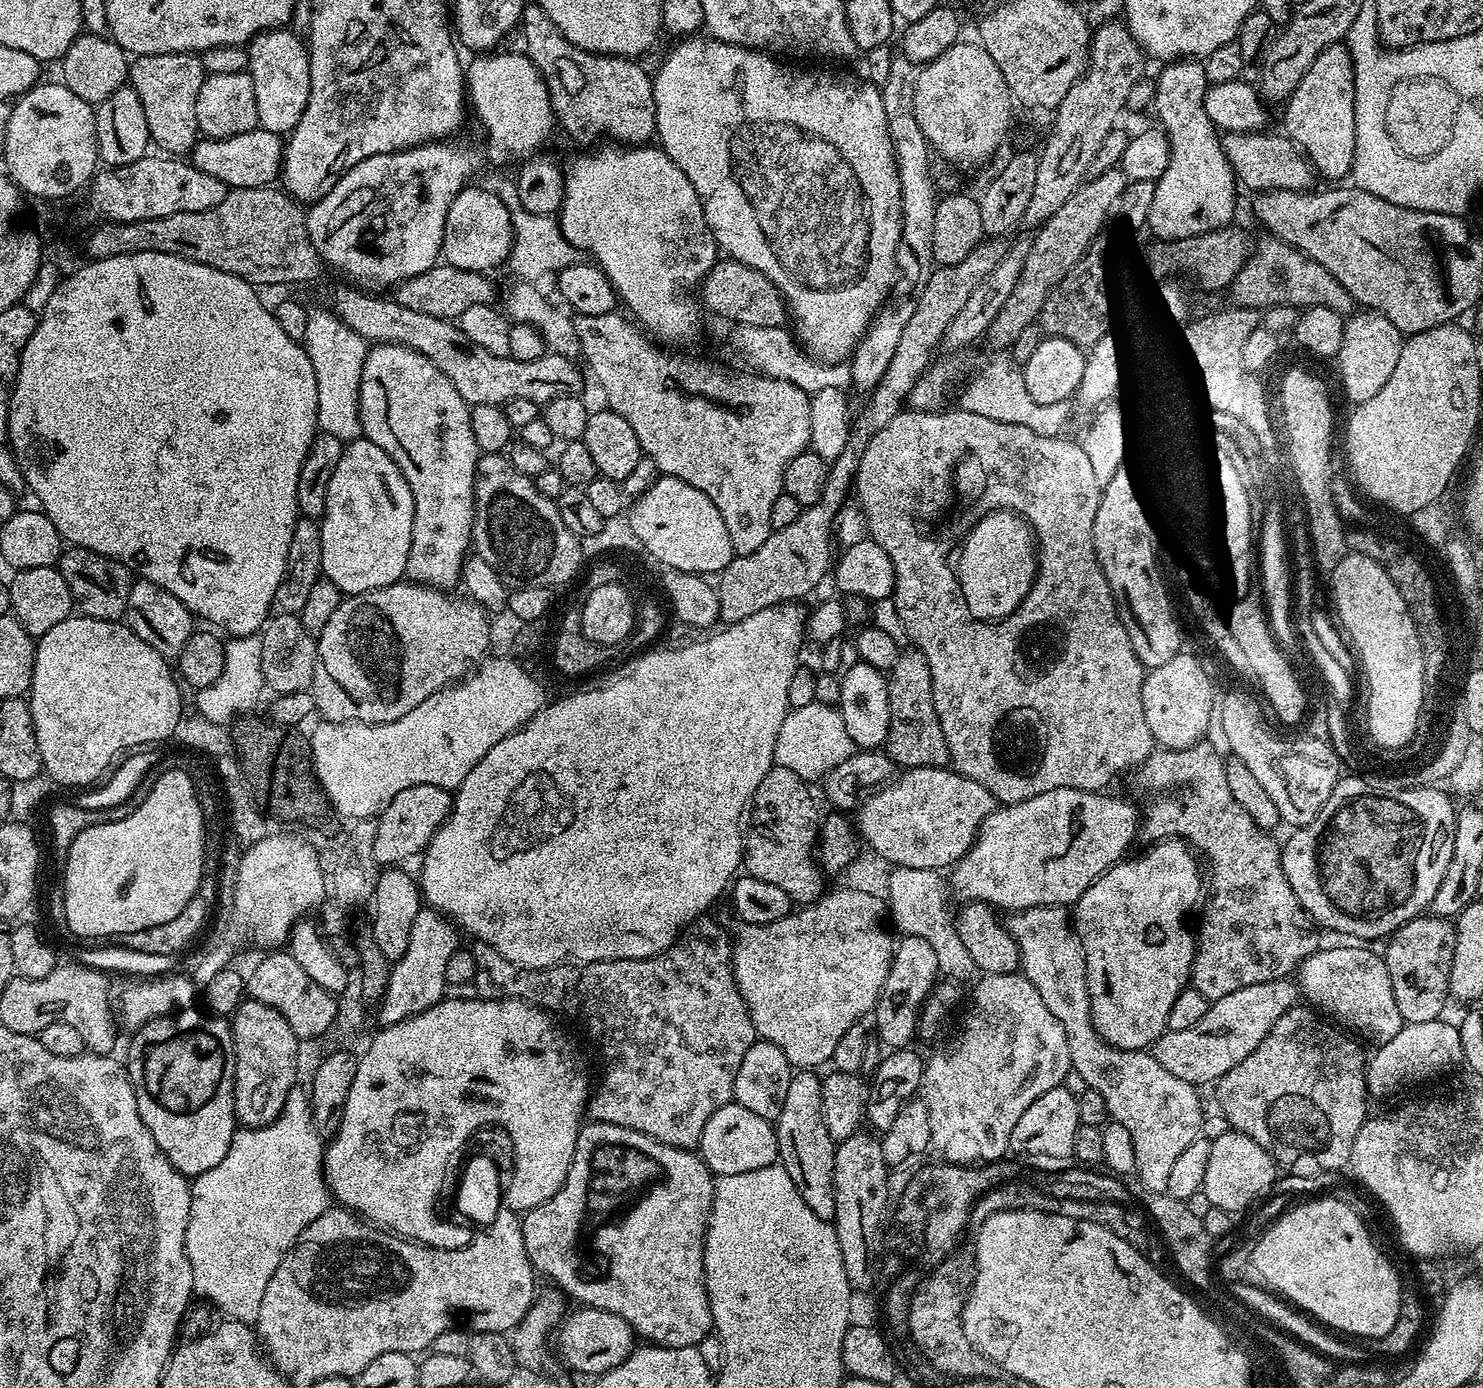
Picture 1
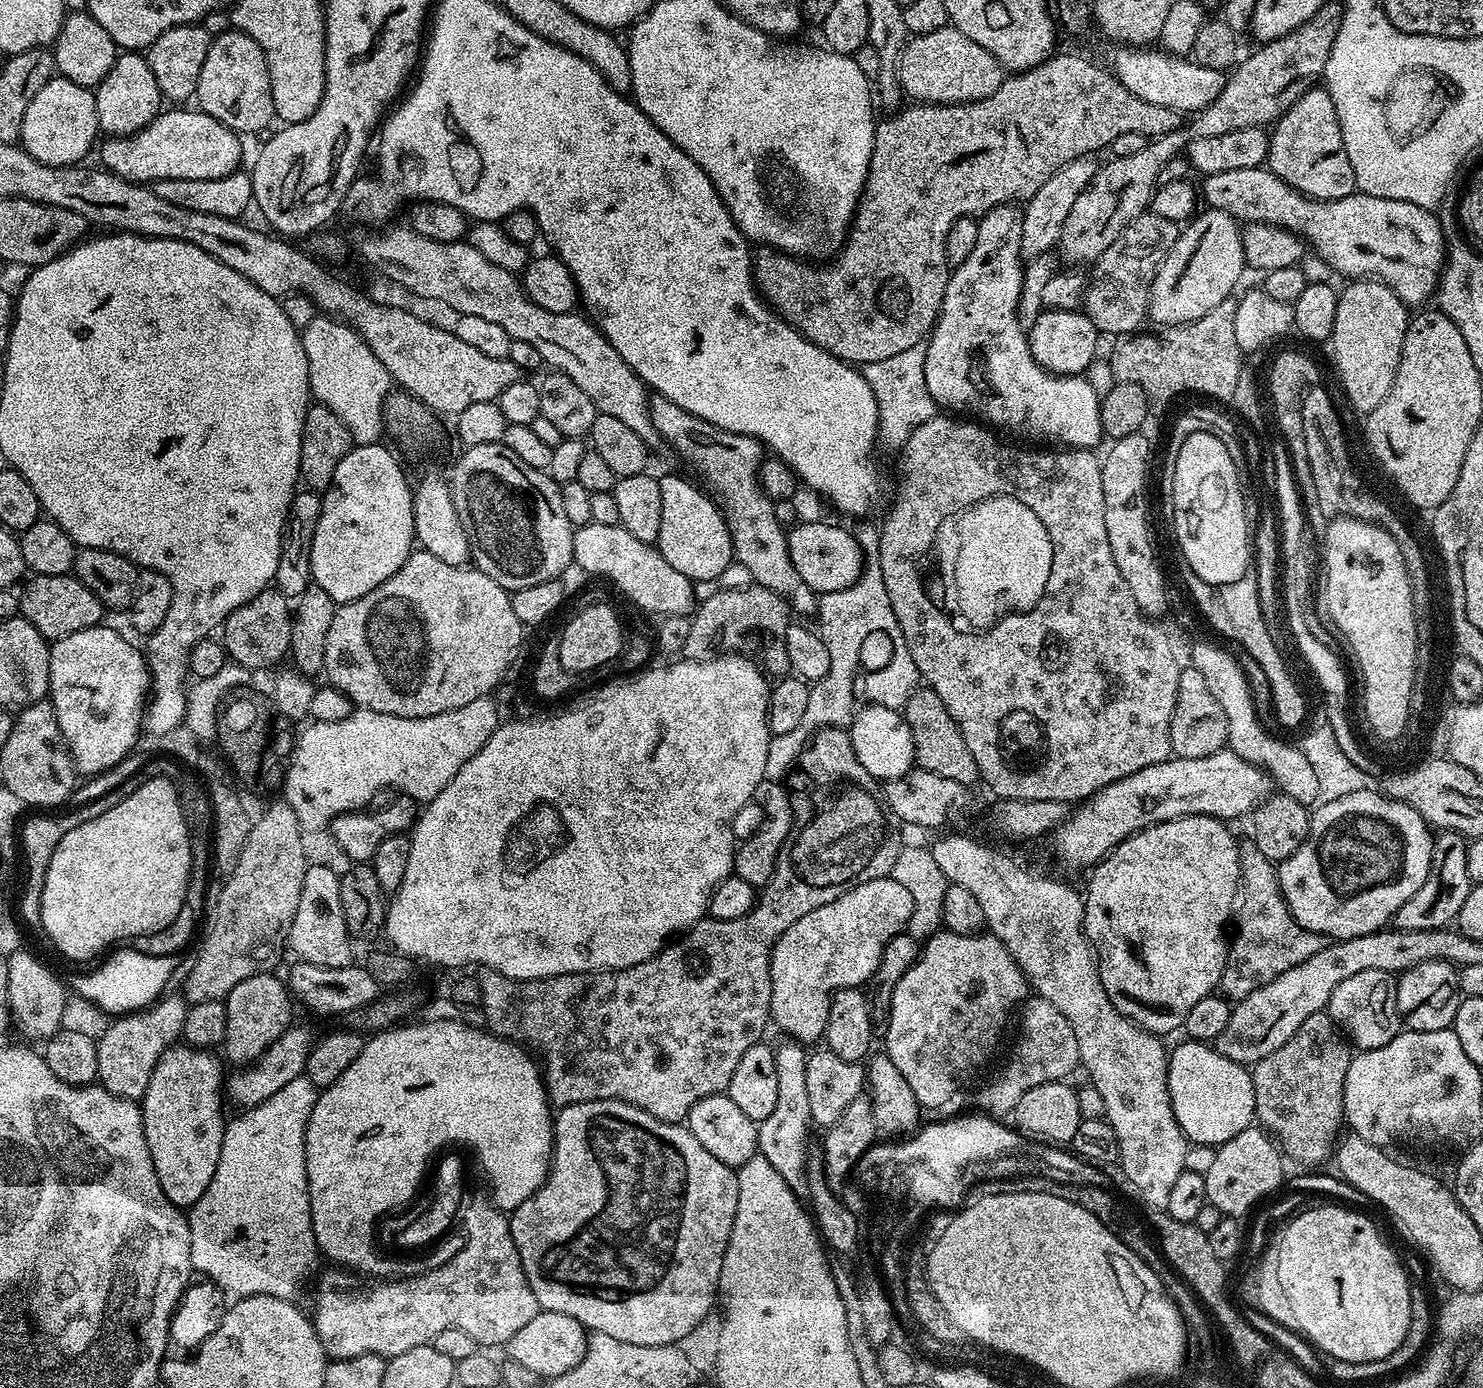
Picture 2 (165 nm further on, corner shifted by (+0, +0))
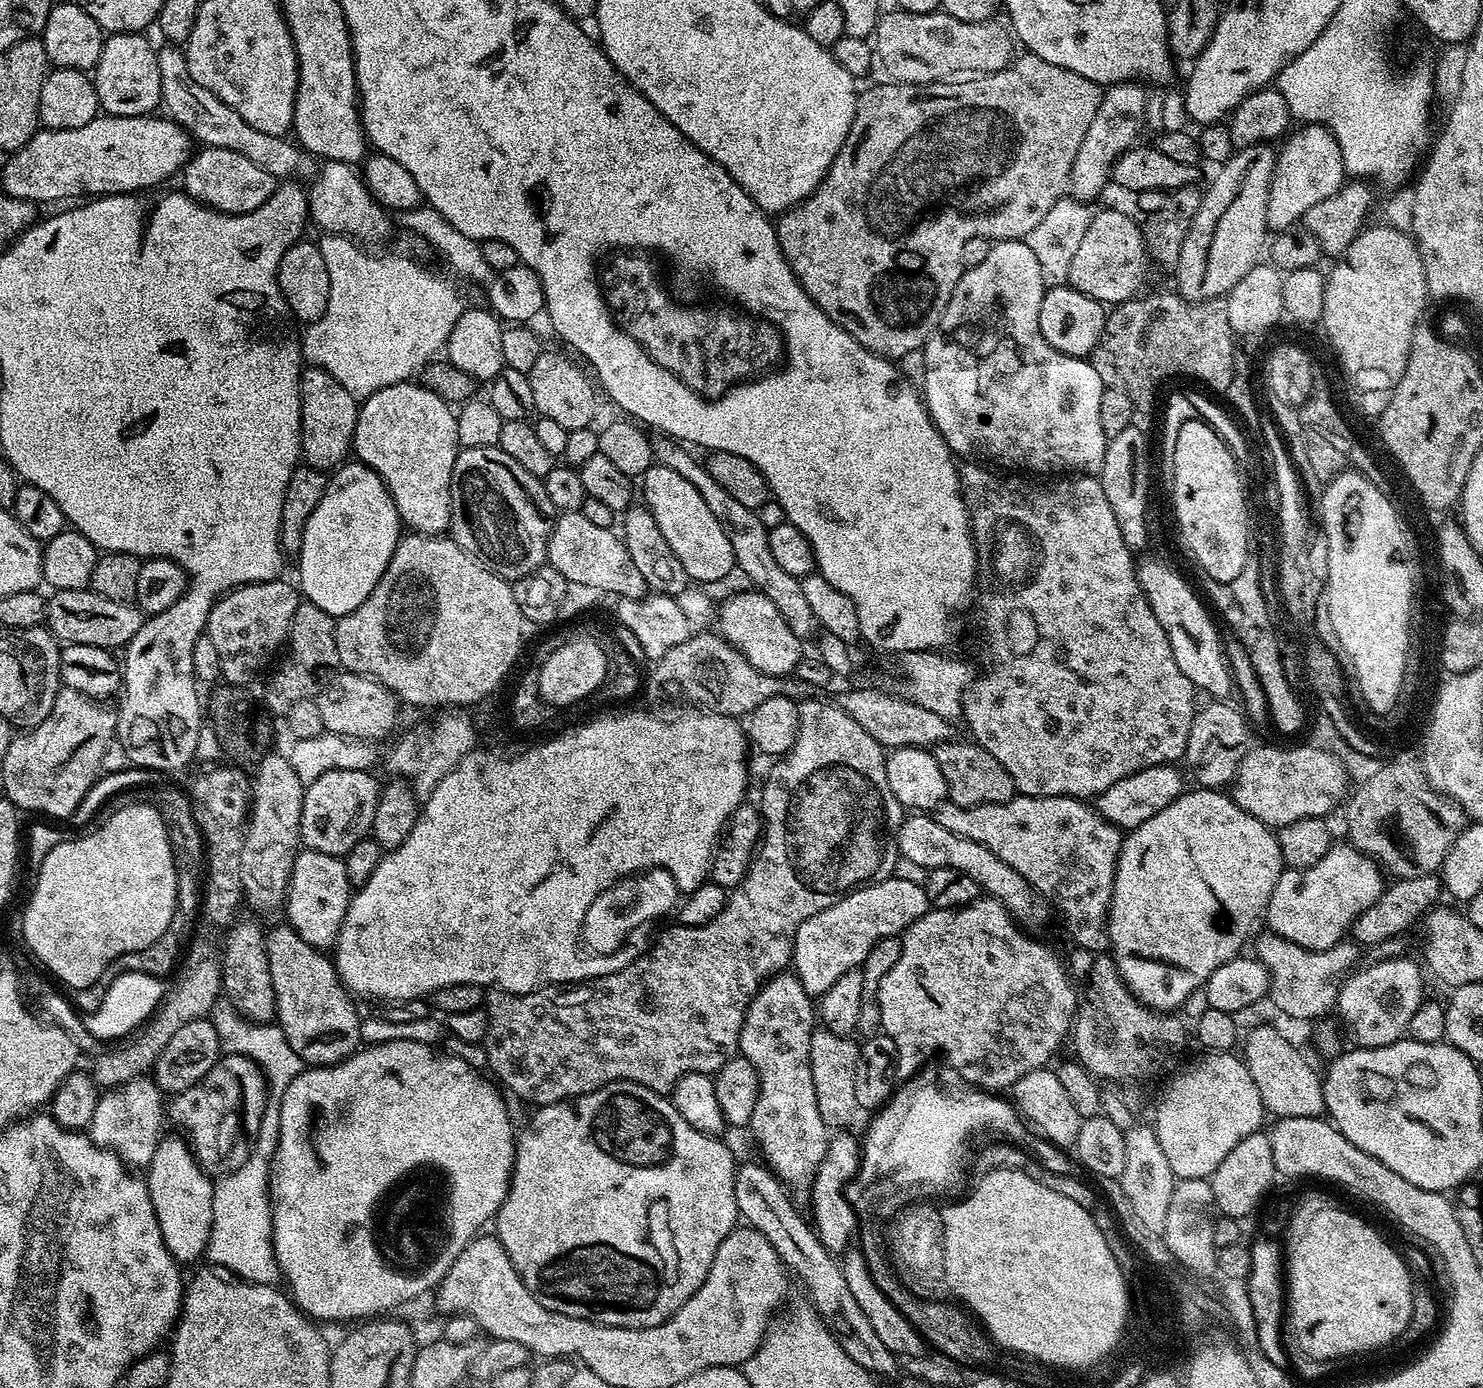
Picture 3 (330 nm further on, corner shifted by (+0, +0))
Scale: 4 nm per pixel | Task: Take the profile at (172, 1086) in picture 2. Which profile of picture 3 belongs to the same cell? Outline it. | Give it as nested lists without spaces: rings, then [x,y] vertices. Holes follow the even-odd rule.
[[[165,1135],[161,1139],[154,1150],[154,1158],[146,1165],[146,1183],[150,1202],[154,1202],[158,1230],[162,1230],[162,1242],[166,1242],[166,1250],[170,1250],[177,1264],[187,1266],[195,1265],[195,1260],[208,1250],[214,1222],[214,1180],[196,1161],[187,1139],[177,1136]]]

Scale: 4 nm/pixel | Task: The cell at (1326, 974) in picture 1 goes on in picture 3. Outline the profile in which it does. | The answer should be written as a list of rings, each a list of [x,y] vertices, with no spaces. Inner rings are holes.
[[[1377,959],[1377,964],[1353,971],[1339,985],[1338,1013],[1340,1012],[1341,1016],[1339,1019],[1342,1021],[1347,1035],[1349,1032],[1356,1039],[1355,1043],[1359,1047],[1381,1048],[1401,1039],[1407,1033],[1410,1018],[1414,1018],[1414,1014],[1424,1003],[1426,999],[1426,993],[1424,993],[1425,973],[1419,963],[1416,965],[1414,961],[1408,959]]]

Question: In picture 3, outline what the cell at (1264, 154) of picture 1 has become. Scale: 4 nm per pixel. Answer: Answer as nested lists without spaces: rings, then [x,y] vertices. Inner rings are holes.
[[[1017,55],[1012,63],[997,72],[976,74],[971,78],[957,79],[955,82],[887,82],[888,84],[876,84],[865,92],[863,89],[856,98],[850,134],[846,134],[846,142],[842,142],[842,150],[838,150],[824,180],[808,195],[804,203],[783,213],[775,221],[778,246],[806,294],[835,324],[846,330],[846,334],[850,334],[876,356],[901,358],[912,351],[923,349],[928,343],[954,294],[954,286],[958,286],[960,275],[964,273],[962,250],[970,238],[986,238],[993,242],[1024,240],[1030,234],[1030,230],[1034,230],[1034,226],[1038,226],[1038,222],[1046,218],[1050,206],[1054,206],[1054,202],[1058,202],[1065,195],[1072,163],[1074,158],[1078,158],[1078,146],[1082,146],[1082,138],[1086,138],[1090,122],[1094,122],[1102,88],[1101,85],[1090,82],[1090,78],[1074,74],[1074,70],[1062,70],[1062,66],[1046,62],[1046,58],[1023,55]]]

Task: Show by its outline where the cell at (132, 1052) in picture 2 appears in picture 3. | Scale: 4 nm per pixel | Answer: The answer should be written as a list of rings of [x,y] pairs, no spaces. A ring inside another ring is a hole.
[[[148,1074],[117,1088],[107,1089],[94,1106],[94,1118],[86,1129],[87,1135],[99,1148],[110,1150],[133,1169],[143,1169],[154,1158],[154,1150],[162,1139],[160,1127],[164,1124],[164,1112],[166,1116],[164,1100],[165,1093],[160,1091],[155,1079]]]

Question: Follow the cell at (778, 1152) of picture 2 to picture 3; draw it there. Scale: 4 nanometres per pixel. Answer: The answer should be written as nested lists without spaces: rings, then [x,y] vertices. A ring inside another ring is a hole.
[[[785,970],[764,981],[746,1010],[740,1031],[739,1055],[745,1056],[754,1066],[760,1079],[760,1093],[754,1106],[750,1133],[752,1132],[761,1154],[764,1155],[763,1163],[771,1169],[773,1175],[788,1190],[792,1200],[800,1206],[809,1203],[812,1183],[822,1158],[826,1158],[830,1139],[830,1130],[826,1122],[822,1122],[822,1114],[818,1114],[818,1098],[814,1094],[814,1078],[810,1070],[810,1042],[814,1031],[812,1020],[814,1024],[813,997],[809,996],[799,978]]]

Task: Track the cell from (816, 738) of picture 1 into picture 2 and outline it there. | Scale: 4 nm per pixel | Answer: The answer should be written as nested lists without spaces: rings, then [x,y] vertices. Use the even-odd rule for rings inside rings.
[[[865,548],[864,570],[854,586],[842,591],[823,593],[818,600],[816,622],[818,633],[830,657],[830,670],[824,679],[810,686],[809,705],[805,717],[798,728],[786,735],[772,736],[769,739],[766,758],[765,779],[783,781],[788,770],[795,765],[801,753],[807,748],[811,736],[823,728],[846,728],[852,723],[856,711],[854,690],[858,688],[860,672],[860,647],[873,632],[885,631],[895,634],[900,627],[890,604],[886,584],[883,581],[881,548]]]

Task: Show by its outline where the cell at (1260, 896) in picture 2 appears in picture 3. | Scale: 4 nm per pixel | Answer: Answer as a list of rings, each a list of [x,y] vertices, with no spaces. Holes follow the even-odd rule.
[[[1268,930],[1265,933],[1265,936],[1255,937],[1257,940],[1254,956],[1262,962],[1262,966],[1268,972],[1267,999],[1272,1000],[1278,1011],[1285,1012],[1296,1020],[1315,1022],[1327,1017],[1331,1013],[1328,1011],[1331,1008],[1333,1011],[1338,1004],[1337,981],[1347,977],[1361,963],[1361,945],[1345,938],[1338,941],[1330,950],[1311,952],[1282,938],[1274,931]]]

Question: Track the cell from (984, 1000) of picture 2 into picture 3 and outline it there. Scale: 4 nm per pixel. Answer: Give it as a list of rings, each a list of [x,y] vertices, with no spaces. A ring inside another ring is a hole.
[[[981,898],[975,900],[973,904],[967,904],[961,908],[932,908],[927,912],[925,916],[918,917],[912,925],[902,933],[902,954],[898,957],[898,962],[894,962],[894,966],[890,966],[890,970],[886,974],[886,978],[882,978],[880,983],[880,989],[878,990],[878,1002],[880,1003],[880,1009],[882,1010],[882,1032],[883,1035],[894,1038],[894,1046],[896,1047],[895,1062],[896,1062],[896,1075],[900,1078],[911,1078],[921,1071],[925,1066],[924,1063],[927,1062],[931,1056],[936,1056],[941,1052],[942,1055],[948,1059],[948,1064],[952,1068],[957,1068],[960,1071],[960,1076],[965,1080],[966,1083],[972,1084],[968,1086],[975,1086],[980,1090],[987,1090],[989,1093],[996,1094],[1001,1090],[999,1088],[1004,1088],[1004,1090],[1010,1090],[1014,1086],[1014,1082],[1018,1082],[1018,1078],[1023,1078],[1025,1074],[1030,1074],[1030,1070],[1038,1070],[1045,1066],[1051,1065],[1053,1063],[1052,1055],[1059,1050],[1063,1044],[1069,1039],[1070,1033],[1074,1027],[1074,1021],[1078,1015],[1078,1009],[1076,1009],[1076,988],[1072,985],[1073,977],[1070,975],[1069,965],[1051,948],[1048,944],[1043,944],[1040,940],[1035,940],[1033,933],[1031,931],[1025,930],[1021,925],[1016,923],[1016,920],[1012,915],[1006,910],[1006,906],[1000,900],[994,900],[991,898]]]

